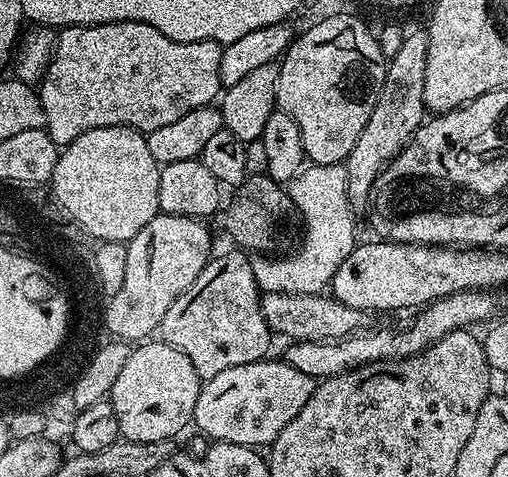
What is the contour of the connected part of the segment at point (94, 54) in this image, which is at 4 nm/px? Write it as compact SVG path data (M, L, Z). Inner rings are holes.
M111 20L108 24L75 24L65 26L56 33L53 46L53 57L45 75L39 81L39 91L43 102L43 114L45 115L45 131L50 138L59 146L75 142L79 134L87 134L87 130L99 130L99 126L127 126L134 128L136 132L146 134L159 130L159 126L167 126L170 122L179 122L183 114L191 114L191 110L208 108L220 97L223 89L219 78L219 58L221 57L222 45L214 40L200 40L199 42L175 42L167 38L167 34L159 34L155 26L147 26L143 22L134 20Z

